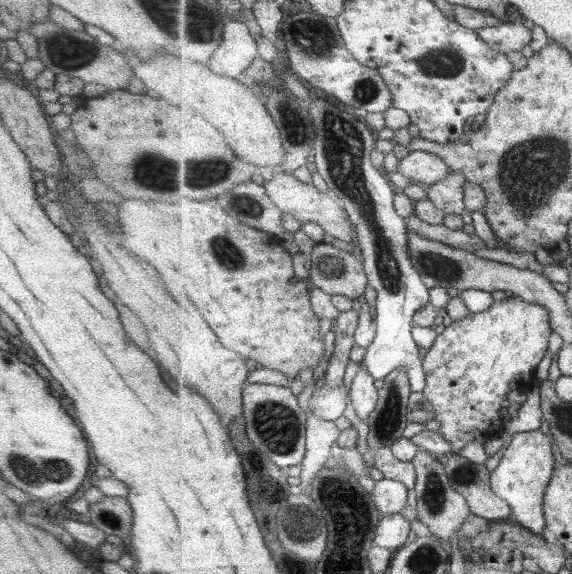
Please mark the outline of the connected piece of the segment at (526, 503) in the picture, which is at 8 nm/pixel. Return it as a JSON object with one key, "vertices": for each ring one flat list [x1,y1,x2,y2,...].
{"vertices":[[535,430,517,432,511,444,503,451,498,467,492,472,492,489,511,505,513,520,535,534,543,534,543,528,546,526,543,503,556,469,553,439,541,430]]}

